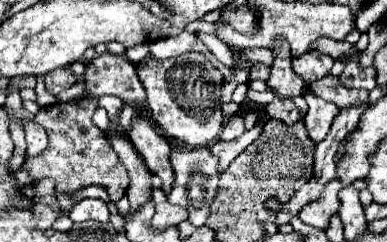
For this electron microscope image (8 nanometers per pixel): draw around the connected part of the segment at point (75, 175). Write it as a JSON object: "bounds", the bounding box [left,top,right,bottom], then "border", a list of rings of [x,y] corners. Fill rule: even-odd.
{"bounds":[26,97,128,203],"border":[[[82,97],[82,99],[68,101],[68,103],[50,105],[48,109],[40,109],[36,113],[34,121],[46,129],[50,143],[44,149],[44,153],[30,159],[26,167],[30,169],[30,175],[36,181],[40,181],[44,177],[56,179],[58,193],[70,195],[88,185],[102,185],[108,191],[110,201],[116,203],[118,199],[122,199],[126,195],[128,175],[126,175],[126,169],[120,163],[116,151],[106,141],[104,131],[96,129],[96,125],[92,123],[94,107],[96,107],[94,101]]]}

